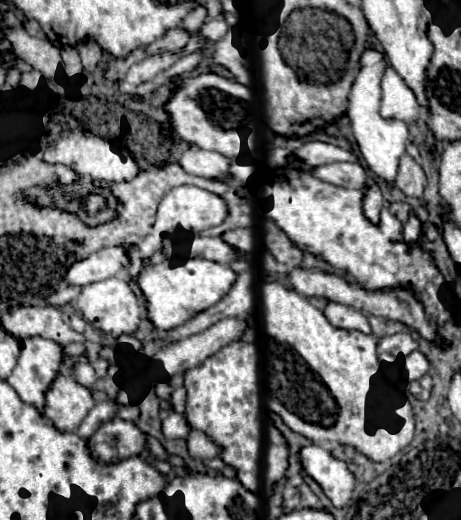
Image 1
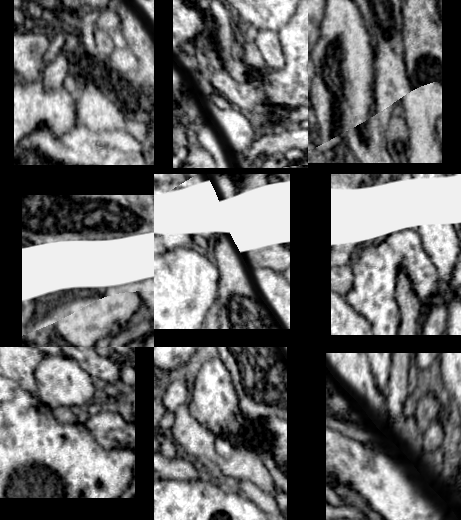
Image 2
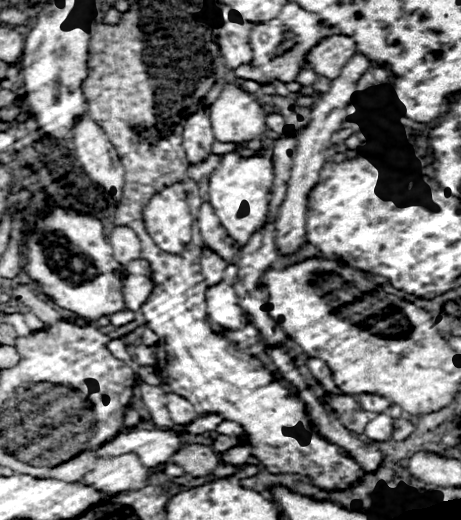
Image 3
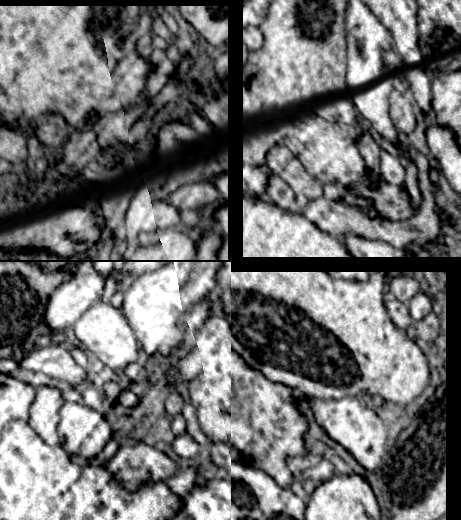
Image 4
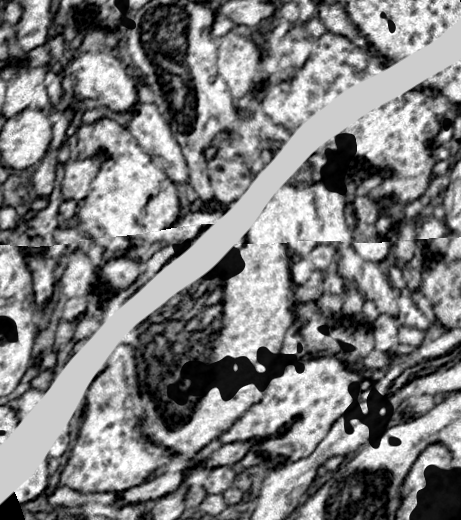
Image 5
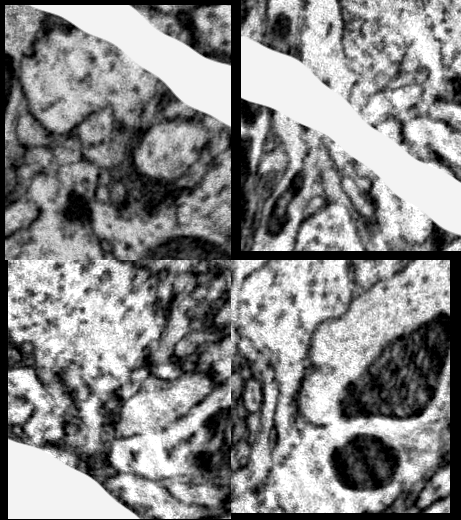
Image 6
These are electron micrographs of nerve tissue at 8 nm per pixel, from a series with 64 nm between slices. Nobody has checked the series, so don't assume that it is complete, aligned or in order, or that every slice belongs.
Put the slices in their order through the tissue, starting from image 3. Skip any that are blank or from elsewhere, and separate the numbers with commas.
3, 1, 4, 2, 5, 6

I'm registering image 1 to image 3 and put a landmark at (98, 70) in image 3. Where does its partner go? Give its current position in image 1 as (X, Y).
(25, 180)

